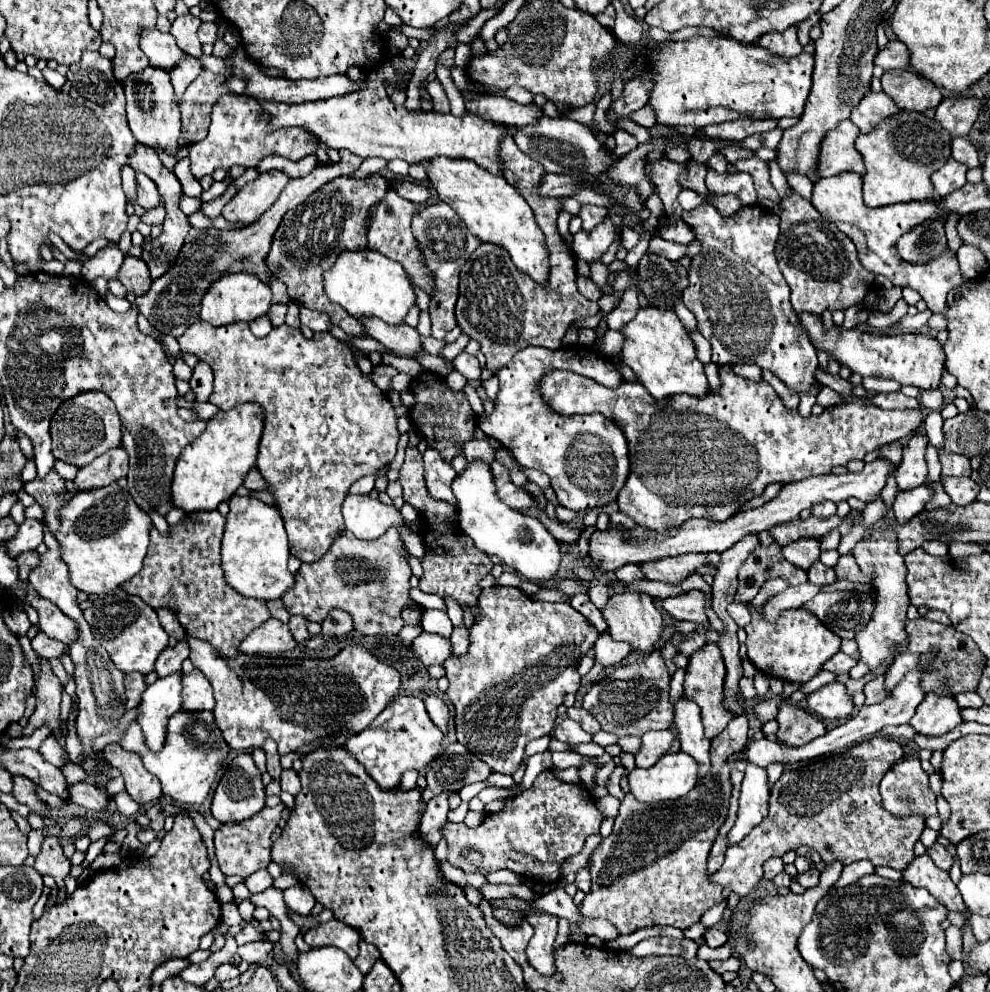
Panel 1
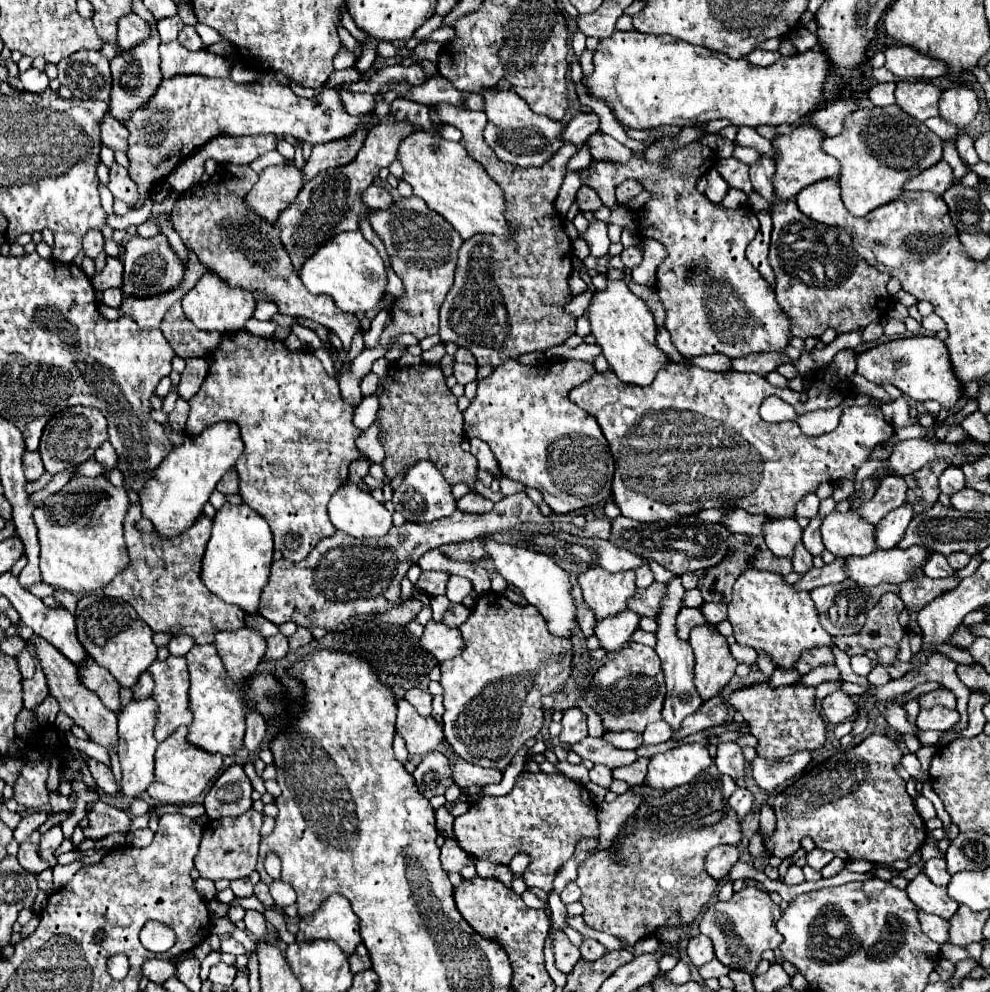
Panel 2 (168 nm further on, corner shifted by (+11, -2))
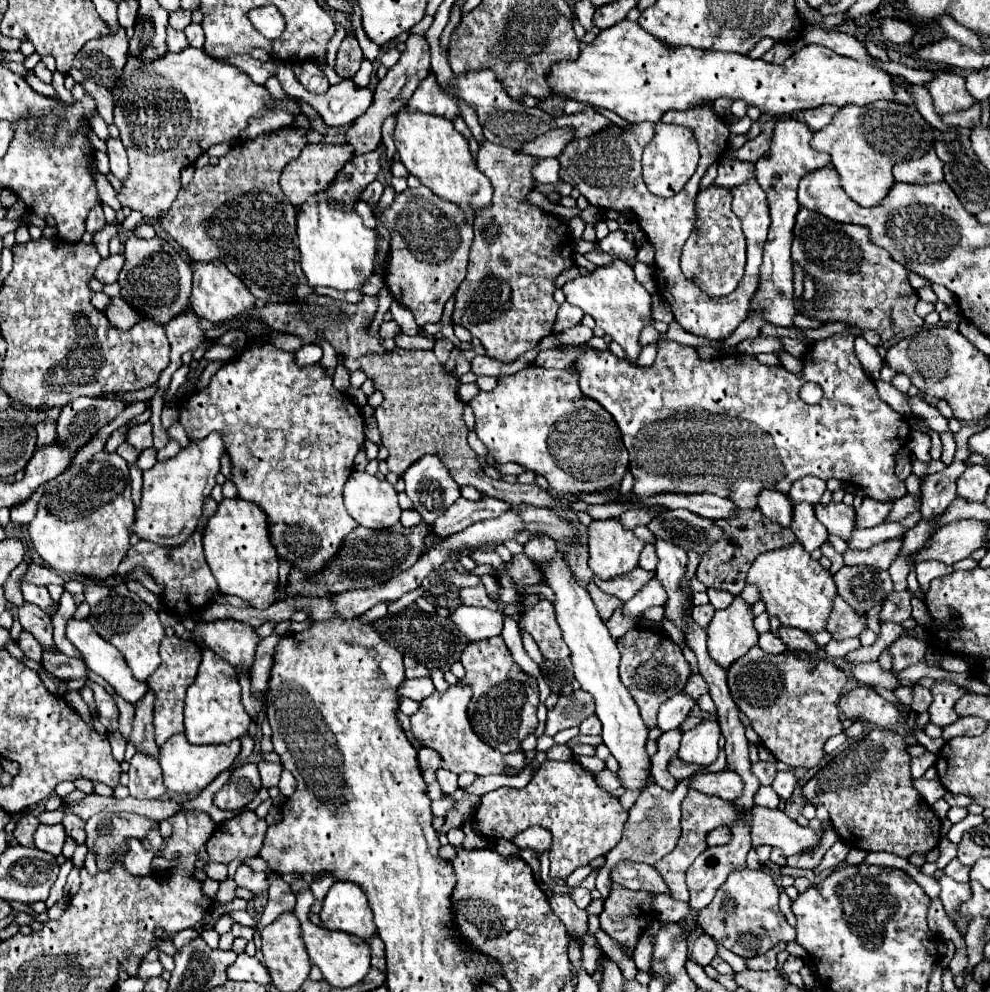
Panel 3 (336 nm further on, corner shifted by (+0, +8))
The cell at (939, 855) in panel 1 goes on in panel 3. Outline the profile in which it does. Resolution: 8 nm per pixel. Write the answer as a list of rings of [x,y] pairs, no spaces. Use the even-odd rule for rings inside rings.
[[[952,859],[952,861],[948,863],[948,867],[944,869],[944,873],[946,873],[946,875],[950,875],[952,879],[956,879],[956,881],[968,881],[970,867],[962,865],[958,859]]]

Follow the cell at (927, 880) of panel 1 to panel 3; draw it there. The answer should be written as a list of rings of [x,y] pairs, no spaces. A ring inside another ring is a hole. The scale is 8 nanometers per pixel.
[[[944,875],[938,883],[940,883],[940,887],[942,887],[940,899],[942,899],[942,903],[944,903],[944,911],[946,911],[948,919],[956,923],[958,931],[964,935],[966,929],[968,929],[968,923],[970,923],[972,919],[958,919],[956,913],[958,913],[960,905],[962,905],[964,901],[968,901],[970,895],[972,895],[970,883],[958,883],[958,881],[954,881],[954,879],[948,877],[948,875]]]

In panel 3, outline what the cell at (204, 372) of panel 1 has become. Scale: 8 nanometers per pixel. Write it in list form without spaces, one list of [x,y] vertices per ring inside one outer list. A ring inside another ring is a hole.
[[[212,345],[208,349],[208,353],[204,355],[206,361],[216,361],[216,359],[224,359],[224,361],[230,361],[232,355],[236,355],[236,349],[234,347],[226,347],[226,345]]]

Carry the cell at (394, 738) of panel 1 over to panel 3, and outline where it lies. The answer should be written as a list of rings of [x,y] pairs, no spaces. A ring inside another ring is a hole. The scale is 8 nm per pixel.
[[[458,681],[456,685],[450,685],[444,693],[432,693],[428,699],[420,703],[420,709],[410,717],[410,731],[412,735],[424,745],[440,753],[444,757],[444,769],[454,773],[476,773],[476,775],[490,775],[490,773],[502,773],[508,765],[514,769],[520,769],[524,765],[524,753],[500,753],[492,747],[488,747],[474,731],[468,719],[468,703],[472,699],[470,685]]]

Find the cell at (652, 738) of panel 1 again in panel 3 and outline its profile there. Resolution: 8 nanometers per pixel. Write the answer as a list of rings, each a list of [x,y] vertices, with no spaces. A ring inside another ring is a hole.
[[[678,693],[678,695],[670,697],[658,709],[658,727],[662,731],[678,729],[678,725],[688,717],[688,713],[692,711],[694,705],[696,705],[696,701],[686,693]]]

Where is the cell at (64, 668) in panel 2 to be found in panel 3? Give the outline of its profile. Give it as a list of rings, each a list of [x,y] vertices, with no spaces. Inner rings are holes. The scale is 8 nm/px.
[[[24,603],[22,607],[18,607],[18,621],[26,631],[30,631],[40,641],[42,647],[54,647],[52,619],[40,607]]]

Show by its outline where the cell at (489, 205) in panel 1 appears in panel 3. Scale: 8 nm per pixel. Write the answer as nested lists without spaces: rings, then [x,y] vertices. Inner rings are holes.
[[[402,107],[396,113],[392,139],[400,161],[406,165],[410,175],[416,175],[422,185],[426,185],[438,197],[458,203],[460,207],[472,207],[474,211],[484,209],[492,203],[492,185],[488,183],[488,177],[474,165],[468,141],[454,129],[452,121],[440,115]]]

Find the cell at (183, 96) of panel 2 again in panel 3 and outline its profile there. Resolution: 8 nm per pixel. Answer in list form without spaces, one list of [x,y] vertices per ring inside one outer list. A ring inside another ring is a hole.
[[[186,47],[180,53],[166,53],[156,61],[142,61],[128,55],[122,75],[116,79],[114,89],[110,91],[114,97],[114,125],[120,129],[120,139],[128,153],[130,173],[122,181],[122,189],[118,191],[118,201],[134,211],[140,211],[148,219],[156,219],[160,211],[168,211],[172,201],[180,191],[180,171],[192,165],[200,153],[208,151],[216,143],[228,143],[238,137],[240,131],[248,125],[250,117],[256,117],[266,107],[278,105],[292,113],[300,113],[296,101],[276,101],[266,87],[252,83],[252,79],[234,65],[212,59],[204,53],[204,49]]]

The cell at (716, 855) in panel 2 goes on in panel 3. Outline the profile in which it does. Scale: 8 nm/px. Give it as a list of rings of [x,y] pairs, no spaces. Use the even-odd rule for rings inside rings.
[[[725,825],[722,827],[716,827],[708,837],[706,837],[706,841],[708,841],[708,845],[725,845],[729,843],[732,839],[732,833],[730,828]]]

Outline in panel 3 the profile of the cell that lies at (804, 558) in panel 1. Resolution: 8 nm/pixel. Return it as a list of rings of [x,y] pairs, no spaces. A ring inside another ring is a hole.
[[[762,489],[758,493],[758,509],[764,517],[772,519],[774,523],[780,523],[782,527],[790,527],[792,523],[792,501],[774,489]]]

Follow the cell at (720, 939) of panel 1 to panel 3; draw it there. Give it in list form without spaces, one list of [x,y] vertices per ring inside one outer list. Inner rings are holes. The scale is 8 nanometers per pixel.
[[[700,935],[696,941],[694,941],[694,947],[688,955],[690,961],[706,967],[716,955],[716,943],[712,943],[712,939],[708,939],[708,935]]]

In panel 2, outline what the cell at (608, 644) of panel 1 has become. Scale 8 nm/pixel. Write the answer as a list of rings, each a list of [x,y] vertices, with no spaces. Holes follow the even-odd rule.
[[[619,613],[617,617],[609,617],[609,621],[601,621],[595,627],[595,637],[601,643],[601,649],[607,651],[607,655],[613,655],[621,651],[627,641],[631,639],[633,631],[639,627],[637,613]]]

